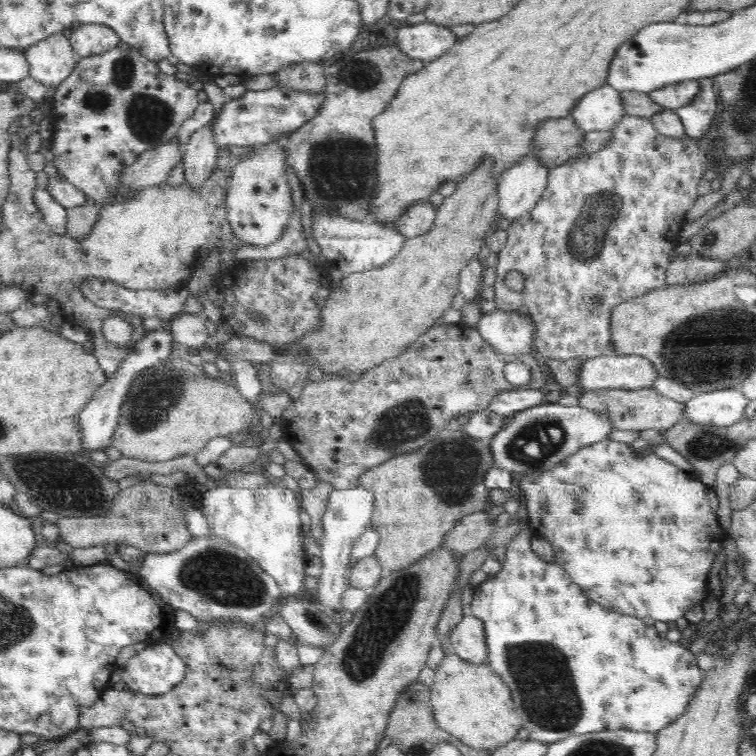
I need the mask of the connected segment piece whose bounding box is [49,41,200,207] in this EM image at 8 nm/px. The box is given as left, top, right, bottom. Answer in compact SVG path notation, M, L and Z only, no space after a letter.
M120 41L102 54L80 58L72 75L56 87L49 112L53 130L50 146L52 163L57 168L57 176L78 187L89 202L103 207L119 202L119 188L130 190L119 182L123 168L130 166L142 151L175 140L180 125L194 114L200 104L198 91L174 75L162 74L158 63Z

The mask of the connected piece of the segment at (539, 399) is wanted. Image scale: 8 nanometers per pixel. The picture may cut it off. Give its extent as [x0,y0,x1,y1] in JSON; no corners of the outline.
[487,387,544,418]

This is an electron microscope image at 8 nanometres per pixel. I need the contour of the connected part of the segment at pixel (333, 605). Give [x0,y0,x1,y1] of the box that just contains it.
[313,486,374,614]

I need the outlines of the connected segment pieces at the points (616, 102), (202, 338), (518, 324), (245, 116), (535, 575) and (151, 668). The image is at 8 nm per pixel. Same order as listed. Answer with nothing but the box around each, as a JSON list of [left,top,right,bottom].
[[570,84,625,133],[167,312,210,348],[476,309,536,354],[212,87,325,147],[467,529,705,745],[121,641,186,695]]

